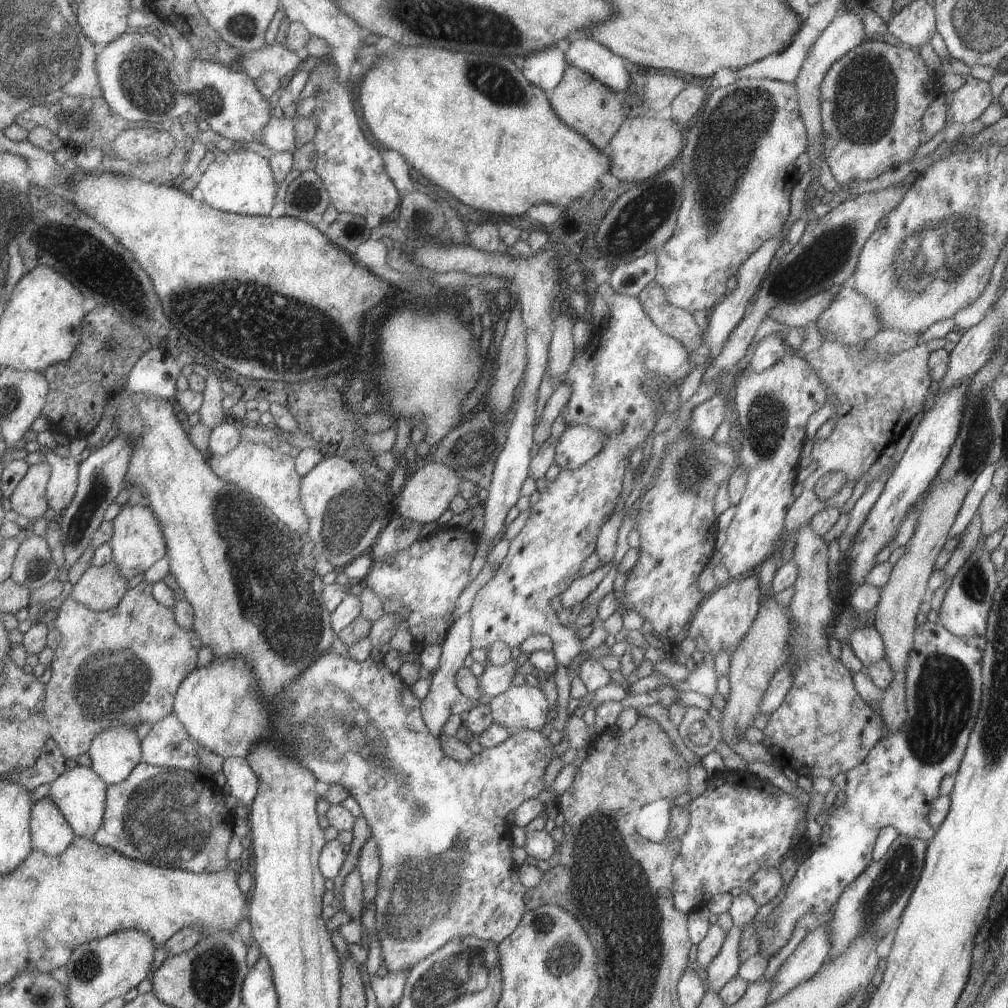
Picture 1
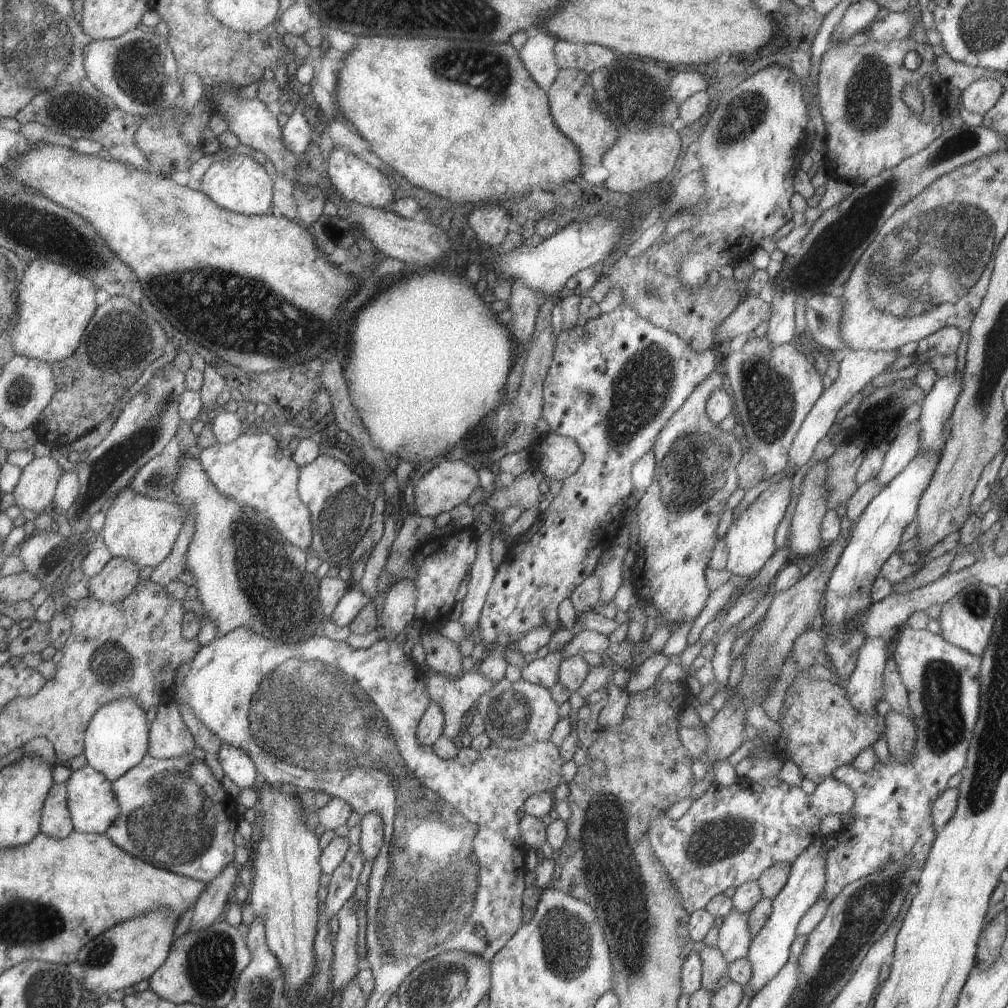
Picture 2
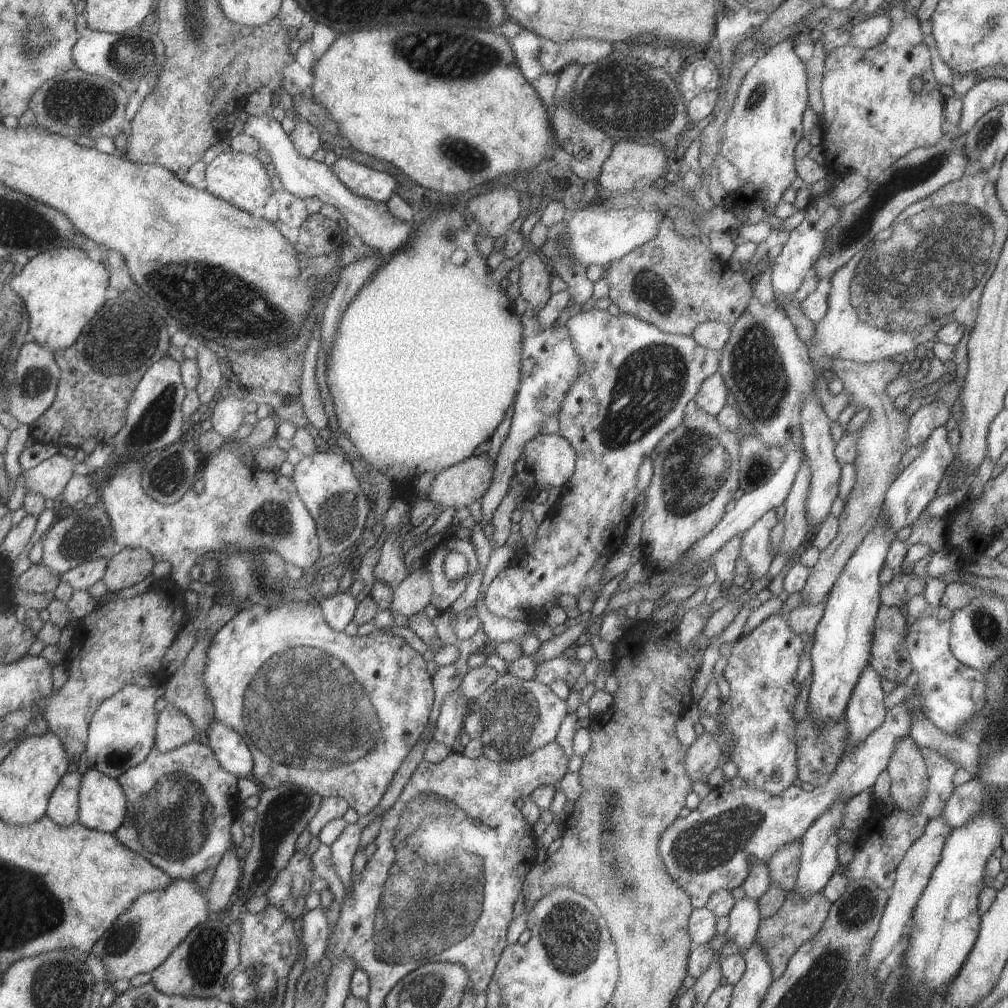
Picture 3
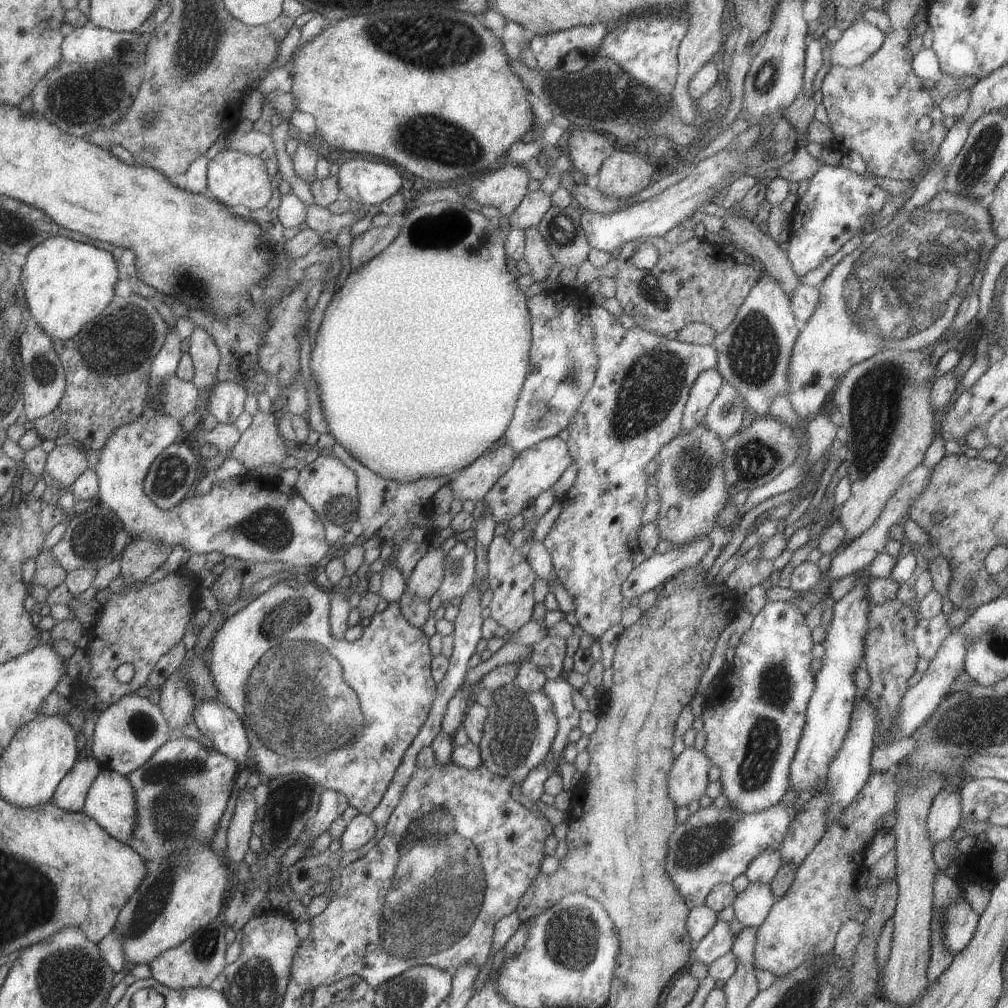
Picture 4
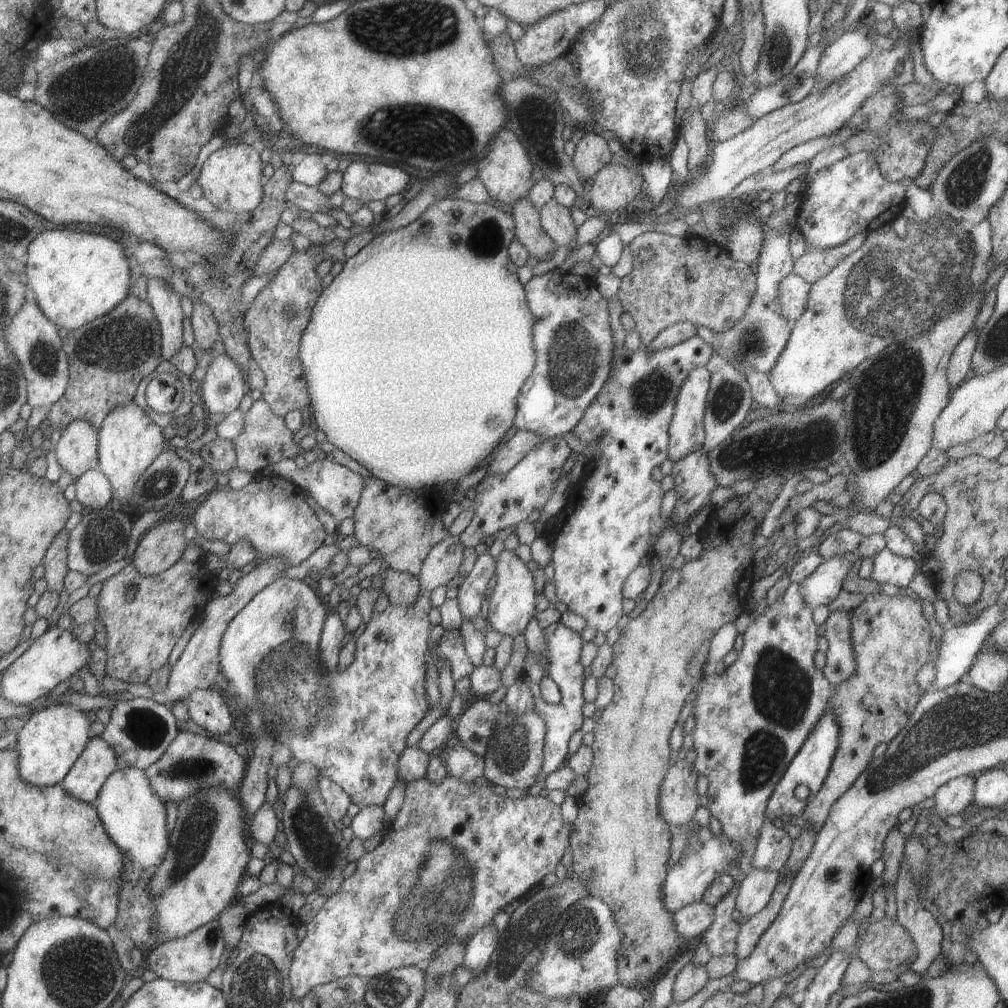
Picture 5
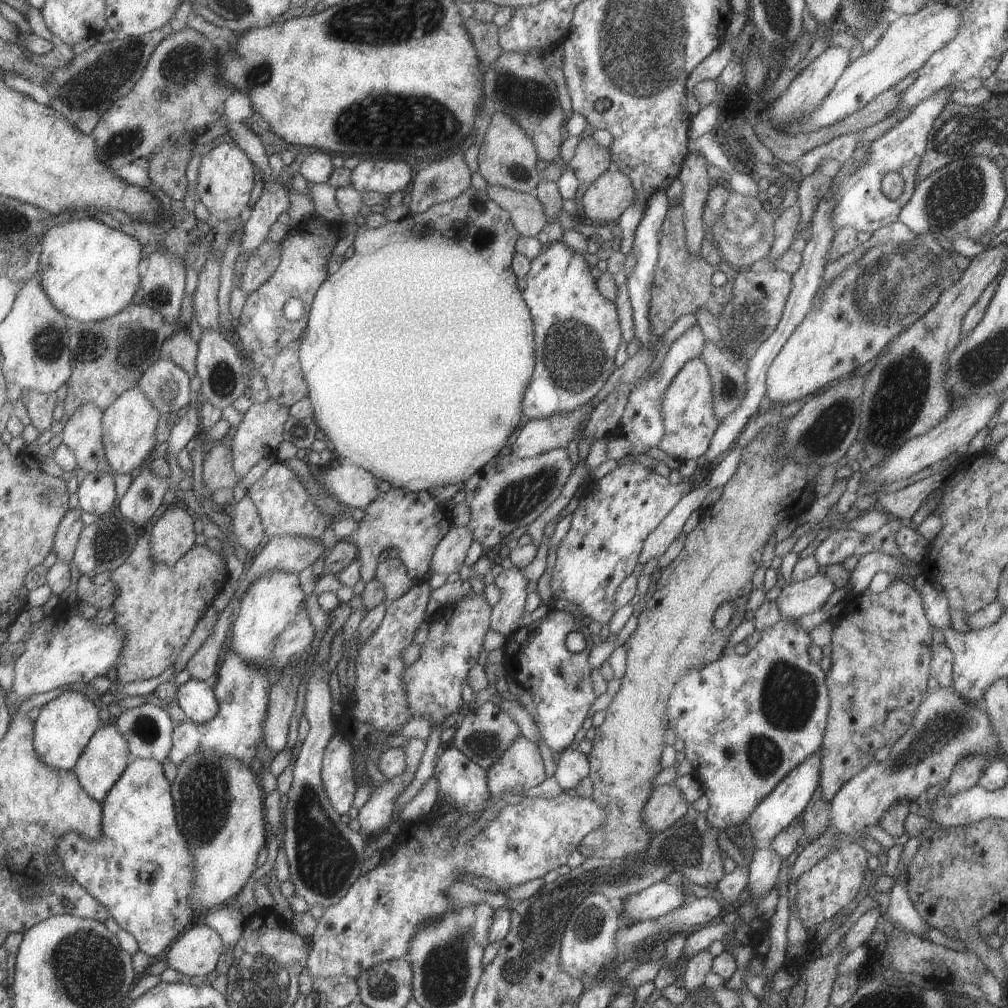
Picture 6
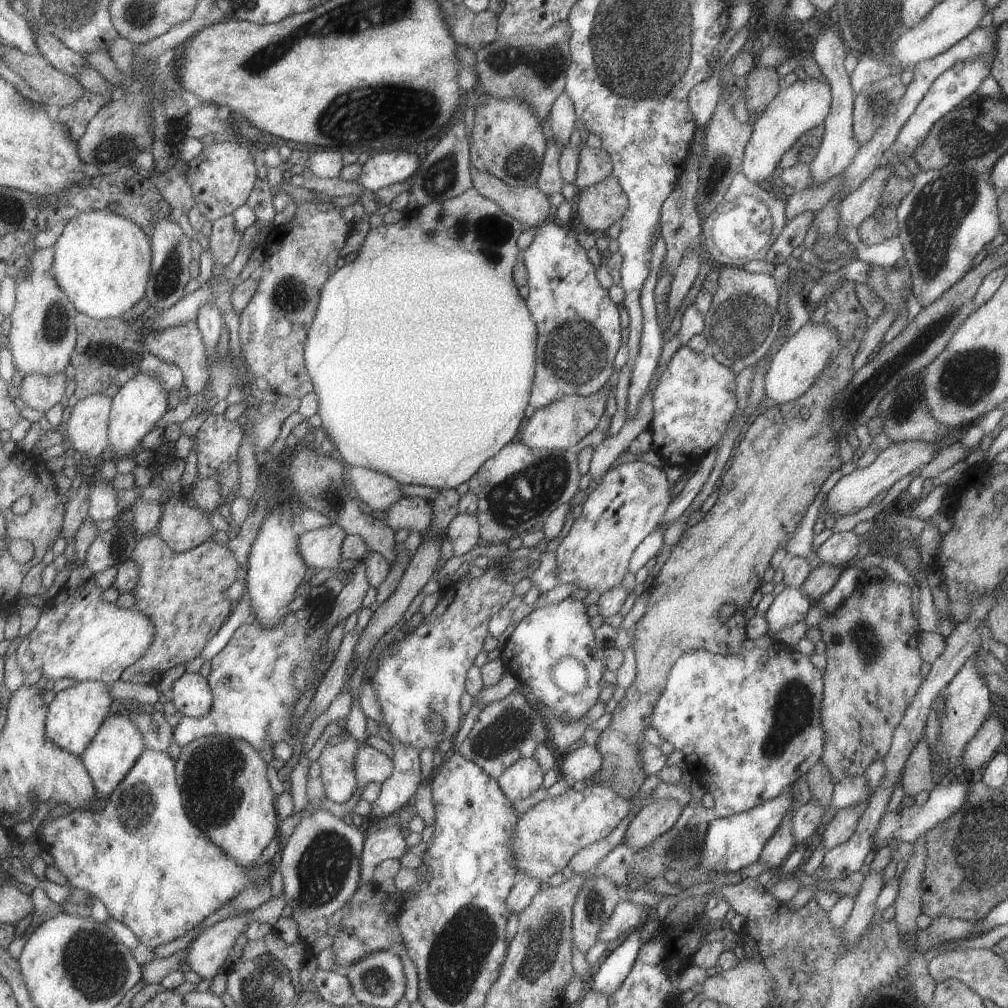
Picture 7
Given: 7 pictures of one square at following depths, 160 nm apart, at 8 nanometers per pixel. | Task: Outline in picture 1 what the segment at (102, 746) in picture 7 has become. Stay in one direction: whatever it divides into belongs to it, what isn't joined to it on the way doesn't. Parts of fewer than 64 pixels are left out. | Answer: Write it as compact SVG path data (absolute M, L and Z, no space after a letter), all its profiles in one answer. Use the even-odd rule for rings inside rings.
M47 795L31 806L29 832L31 848L49 856L61 854L75 836Z

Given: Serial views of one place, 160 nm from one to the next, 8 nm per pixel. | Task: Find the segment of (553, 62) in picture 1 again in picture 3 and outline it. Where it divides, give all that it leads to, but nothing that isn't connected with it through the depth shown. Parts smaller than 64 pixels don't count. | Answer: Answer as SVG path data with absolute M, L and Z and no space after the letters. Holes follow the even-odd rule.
M521 29L513 38L507 39L517 68L528 83L533 82L544 72L538 59L540 39L534 32L527 29Z

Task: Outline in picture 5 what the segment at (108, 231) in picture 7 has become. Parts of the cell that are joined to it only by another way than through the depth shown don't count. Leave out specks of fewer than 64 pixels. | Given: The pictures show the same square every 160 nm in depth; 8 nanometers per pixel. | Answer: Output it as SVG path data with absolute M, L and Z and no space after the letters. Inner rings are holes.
M67 229L47 230L41 232L31 244L25 248L26 257L26 286L33 294L38 307L49 321L54 322L58 328L75 329L91 322L97 316L107 314L119 304L127 294L129 276L134 266L123 253L123 245L112 240L109 235L95 234L93 232L72 231Z

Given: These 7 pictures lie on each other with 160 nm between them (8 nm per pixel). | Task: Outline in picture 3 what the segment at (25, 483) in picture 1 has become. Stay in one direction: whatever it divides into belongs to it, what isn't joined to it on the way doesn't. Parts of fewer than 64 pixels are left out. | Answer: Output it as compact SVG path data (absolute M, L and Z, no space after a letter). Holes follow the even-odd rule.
M55 453L50 458L24 471L24 488L40 494L44 499L60 498L71 475L76 460Z

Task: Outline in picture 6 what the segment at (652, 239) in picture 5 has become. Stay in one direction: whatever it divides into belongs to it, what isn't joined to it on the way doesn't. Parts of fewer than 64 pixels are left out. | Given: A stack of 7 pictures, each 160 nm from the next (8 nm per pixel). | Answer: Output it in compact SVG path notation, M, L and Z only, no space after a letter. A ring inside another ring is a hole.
M680 202L669 205L664 221L661 225L658 259L654 268L654 277L650 288L650 305L648 319L651 332L658 337L679 318L681 315L693 313L696 310L708 310L715 318L720 311L720 306L730 297L732 280L738 270L721 260L710 266L700 256L691 257L686 250L684 241L684 224L682 221L683 207ZM720 270L725 274L725 283L713 286L711 276Z

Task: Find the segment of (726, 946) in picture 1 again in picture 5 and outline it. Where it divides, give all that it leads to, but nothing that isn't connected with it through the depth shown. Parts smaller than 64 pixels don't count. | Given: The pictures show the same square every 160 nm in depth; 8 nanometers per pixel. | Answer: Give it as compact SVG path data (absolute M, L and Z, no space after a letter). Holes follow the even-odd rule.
M751 867L738 884L735 908L743 916L757 914L769 902L771 893L777 884L778 871Z

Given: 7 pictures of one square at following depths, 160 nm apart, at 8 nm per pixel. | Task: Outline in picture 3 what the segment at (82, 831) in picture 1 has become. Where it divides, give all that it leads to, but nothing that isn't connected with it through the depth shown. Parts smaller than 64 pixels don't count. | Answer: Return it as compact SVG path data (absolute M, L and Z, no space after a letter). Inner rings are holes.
M85 768L78 790L78 821L87 828L113 833L125 811L126 798L118 780Z

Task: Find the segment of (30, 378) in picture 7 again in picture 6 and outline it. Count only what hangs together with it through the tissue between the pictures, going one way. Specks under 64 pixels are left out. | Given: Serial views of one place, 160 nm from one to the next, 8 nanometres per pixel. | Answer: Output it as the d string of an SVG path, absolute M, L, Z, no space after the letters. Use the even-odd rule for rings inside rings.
M25 389L21 391L20 398L31 424L39 434L45 429L49 429L53 423L51 412L58 403L55 401L55 392L40 393Z

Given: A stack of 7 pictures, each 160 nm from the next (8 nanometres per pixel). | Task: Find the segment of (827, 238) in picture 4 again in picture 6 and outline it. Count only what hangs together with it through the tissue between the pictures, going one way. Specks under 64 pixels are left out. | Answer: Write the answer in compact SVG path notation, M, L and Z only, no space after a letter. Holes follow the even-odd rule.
M945 87L933 91L926 99L919 101L910 113L903 116L892 128L871 142L864 164L834 191L836 203L832 211L832 225L836 230L842 226L852 226L858 233L862 231L872 233L885 224L898 220L901 207L910 199L916 187L913 178L925 152L929 130L945 103L949 101L949 95ZM888 172L898 172L904 180L904 191L896 199L888 199L880 189L880 180Z

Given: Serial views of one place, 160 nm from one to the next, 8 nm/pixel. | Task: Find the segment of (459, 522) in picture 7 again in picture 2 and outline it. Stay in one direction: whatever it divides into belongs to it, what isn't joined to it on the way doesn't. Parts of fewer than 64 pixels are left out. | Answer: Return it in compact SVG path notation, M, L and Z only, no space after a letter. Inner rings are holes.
M398 578L389 586L385 594L385 604L381 612L379 627L381 632L403 632L405 626L414 619L415 584L409 578Z

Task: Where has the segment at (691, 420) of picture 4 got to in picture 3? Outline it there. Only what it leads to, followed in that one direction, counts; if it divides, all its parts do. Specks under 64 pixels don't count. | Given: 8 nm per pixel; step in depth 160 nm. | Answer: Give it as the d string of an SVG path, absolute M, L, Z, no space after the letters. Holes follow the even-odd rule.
M715 371L703 380L692 400L699 410L715 416L729 398L730 395L722 376L718 371Z

